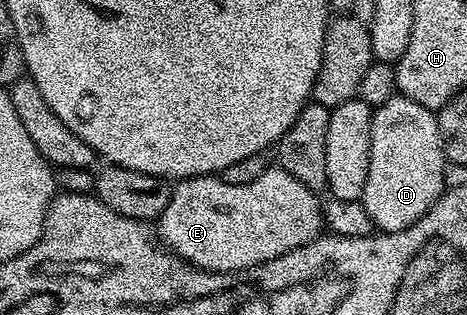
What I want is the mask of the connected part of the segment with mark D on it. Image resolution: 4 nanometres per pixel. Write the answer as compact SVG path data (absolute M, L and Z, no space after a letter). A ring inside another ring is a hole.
M402 95L378 106L373 112L369 143L369 179L365 179L361 198L376 230L396 233L408 229L427 214L429 207L445 192L444 168L439 119L432 110Z

